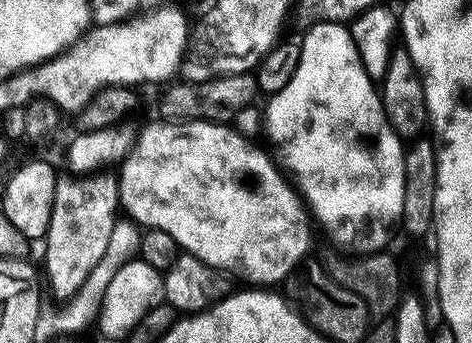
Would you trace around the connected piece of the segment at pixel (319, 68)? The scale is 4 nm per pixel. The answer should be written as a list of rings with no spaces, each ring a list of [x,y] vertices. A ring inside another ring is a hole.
[[[317,21],[308,29],[311,30],[304,37],[301,37],[301,63],[297,63],[297,71],[293,75],[293,79],[289,79],[289,83],[285,83],[285,87],[281,87],[281,91],[270,94],[268,101],[271,102],[268,103],[267,109],[265,105],[265,137],[267,133],[267,141],[271,144],[272,149],[270,149],[270,152],[280,170],[293,182],[294,188],[305,202],[310,216],[314,220],[316,217],[323,224],[324,231],[340,245],[336,246],[351,255],[377,253],[386,246],[383,244],[390,239],[391,228],[397,225],[403,215],[403,204],[405,203],[405,145],[393,131],[393,127],[385,115],[380,90],[361,63],[361,55],[357,51],[350,28],[338,21]]]

